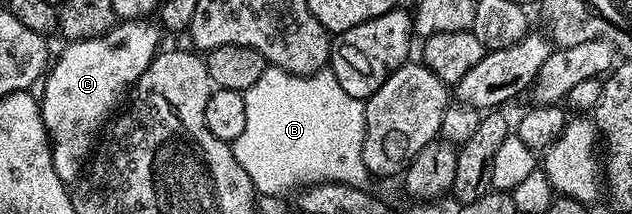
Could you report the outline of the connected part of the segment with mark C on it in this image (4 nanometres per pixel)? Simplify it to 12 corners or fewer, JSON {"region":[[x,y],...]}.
{"region":[[155,22],[67,42],[43,123],[65,184],[160,53]]}

